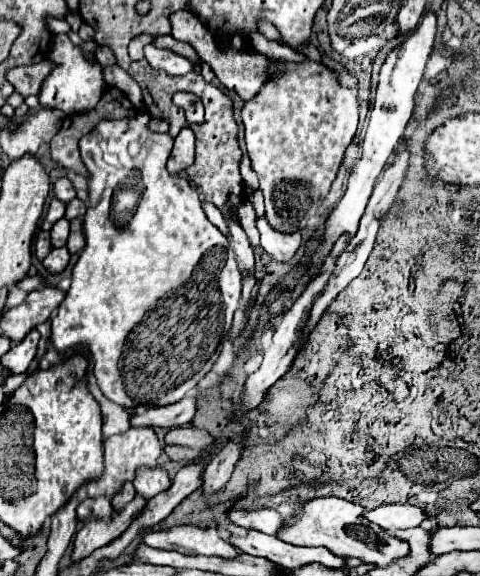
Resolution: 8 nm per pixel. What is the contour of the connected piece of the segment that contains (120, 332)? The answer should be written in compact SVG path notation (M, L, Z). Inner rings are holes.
M139 109L134 117L128 117L128 119L102 119L94 127L92 133L88 133L88 135L84 135L80 139L80 157L82 157L82 163L86 165L86 171L88 171L86 179L88 179L88 197L90 197L86 215L82 217L82 229L84 229L86 245L84 245L84 249L82 249L82 253L80 253L80 257L78 257L74 269L72 269L72 285L66 291L64 301L60 303L60 307L56 311L56 317L52 319L52 343L54 343L54 349L58 349L60 353L68 353L68 351L86 347L90 351L90 355L94 357L94 377L98 381L100 391L110 401L122 405L124 409L136 409L140 405L158 405L158 407L162 407L166 403L176 403L190 389L194 389L198 385L198 381L212 369L212 365L218 359L222 339L228 335L234 311L238 309L240 289L242 289L242 275L240 275L240 269L236 265L234 251L230 247L228 237L206 219L206 213L202 211L202 205L200 205L200 199L198 199L198 191L194 191L190 187L188 180L178 175L173 176L166 171L166 159L168 159L168 155L172 151L174 139L168 133L150 131L148 123L150 123L150 114L144 109ZM112 135L116 135L116 141L118 141L118 167L108 165L104 161L104 155L102 155L102 149L100 149L100 141L104 137L112 137ZM132 171L140 173L140 191L142 191L142 195L140 195L140 201L138 201L136 211L130 217L130 221L126 225L118 225L112 219L112 213L110 213L110 209L112 209L112 193L132 175Z

